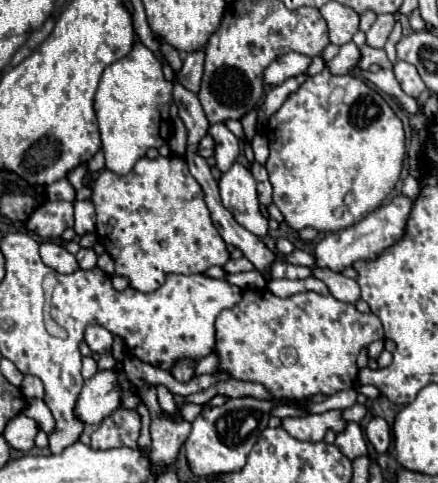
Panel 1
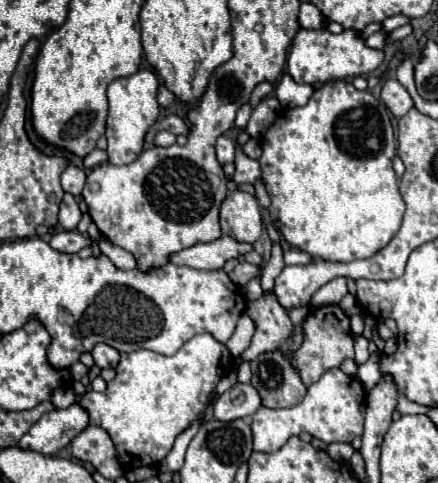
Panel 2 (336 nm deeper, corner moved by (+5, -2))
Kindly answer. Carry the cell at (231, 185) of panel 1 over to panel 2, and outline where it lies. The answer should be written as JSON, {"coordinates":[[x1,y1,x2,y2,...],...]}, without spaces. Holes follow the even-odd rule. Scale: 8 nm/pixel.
{"coordinates":[[233,191,221,205,221,231,239,243,255,243,263,232,259,203,245,191]]}

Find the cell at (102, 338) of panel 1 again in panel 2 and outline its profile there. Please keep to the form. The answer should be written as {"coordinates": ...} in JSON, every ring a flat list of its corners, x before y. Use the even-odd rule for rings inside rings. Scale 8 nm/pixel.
{"coordinates":[[105,343,95,345,95,349,91,351,91,355,95,359,95,365,101,367,101,369,105,369,105,367,117,367,117,363,119,363,119,351,113,349,113,347,109,347,109,345,105,345]]}

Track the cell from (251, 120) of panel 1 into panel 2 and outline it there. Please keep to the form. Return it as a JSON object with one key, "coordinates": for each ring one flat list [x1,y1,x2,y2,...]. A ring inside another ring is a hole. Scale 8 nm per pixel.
{"coordinates":[[263,81,263,83,259,83,257,87,255,87,255,91,253,91,253,95,251,95,251,105,255,107,263,97,267,97,269,93,273,91,273,85,269,83,269,81]]}

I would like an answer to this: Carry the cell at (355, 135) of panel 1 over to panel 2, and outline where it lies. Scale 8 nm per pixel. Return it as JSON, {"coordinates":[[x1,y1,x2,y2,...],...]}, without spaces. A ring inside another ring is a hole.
{"coordinates":[[331,81,325,83,323,87,315,89,311,101,303,107,295,107,285,111,283,115,279,115,279,121,275,121,275,125,271,125,271,129,265,133,263,139,263,155,259,157,261,169,263,169,263,183,267,187,267,193,271,197,271,205,269,205,269,215,275,223,275,227,281,231,281,235,285,237,285,241,289,245,293,245,299,251,309,253,311,257,323,259,323,261,355,261,355,259,367,259,373,257,379,249,383,249,391,237,399,231,401,227,401,217,405,211,405,201,399,193,397,187,397,177,393,171,393,157,397,153,395,149,395,133,391,127,391,121,387,117,387,107,375,99,369,91,357,91,349,81]]}

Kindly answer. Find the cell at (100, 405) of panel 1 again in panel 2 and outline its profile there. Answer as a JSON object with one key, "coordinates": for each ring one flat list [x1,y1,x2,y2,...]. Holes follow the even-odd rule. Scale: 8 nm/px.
{"coordinates":[[73,403,67,409,55,409,45,413,19,441,21,449,37,451,43,455,53,455,59,449,67,447,73,437,77,437,85,427,87,411]]}

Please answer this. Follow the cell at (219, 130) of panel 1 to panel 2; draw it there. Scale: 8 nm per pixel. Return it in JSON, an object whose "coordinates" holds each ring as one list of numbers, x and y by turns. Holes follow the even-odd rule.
{"coordinates":[[241,147,237,149,237,157,235,157,235,175,233,175,233,181,237,185,241,183,255,183,261,179,261,171,259,171,259,161,247,157]]}

